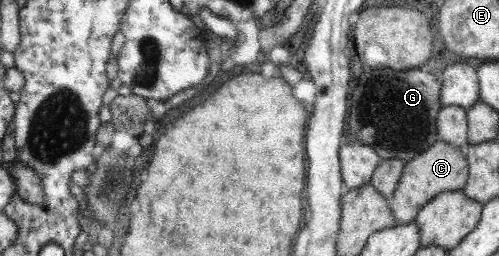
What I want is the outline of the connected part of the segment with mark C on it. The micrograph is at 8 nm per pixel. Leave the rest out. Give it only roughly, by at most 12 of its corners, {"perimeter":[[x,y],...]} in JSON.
{"perimeter":[[434,143],[404,163],[388,207],[410,223],[468,181],[465,151]]}

